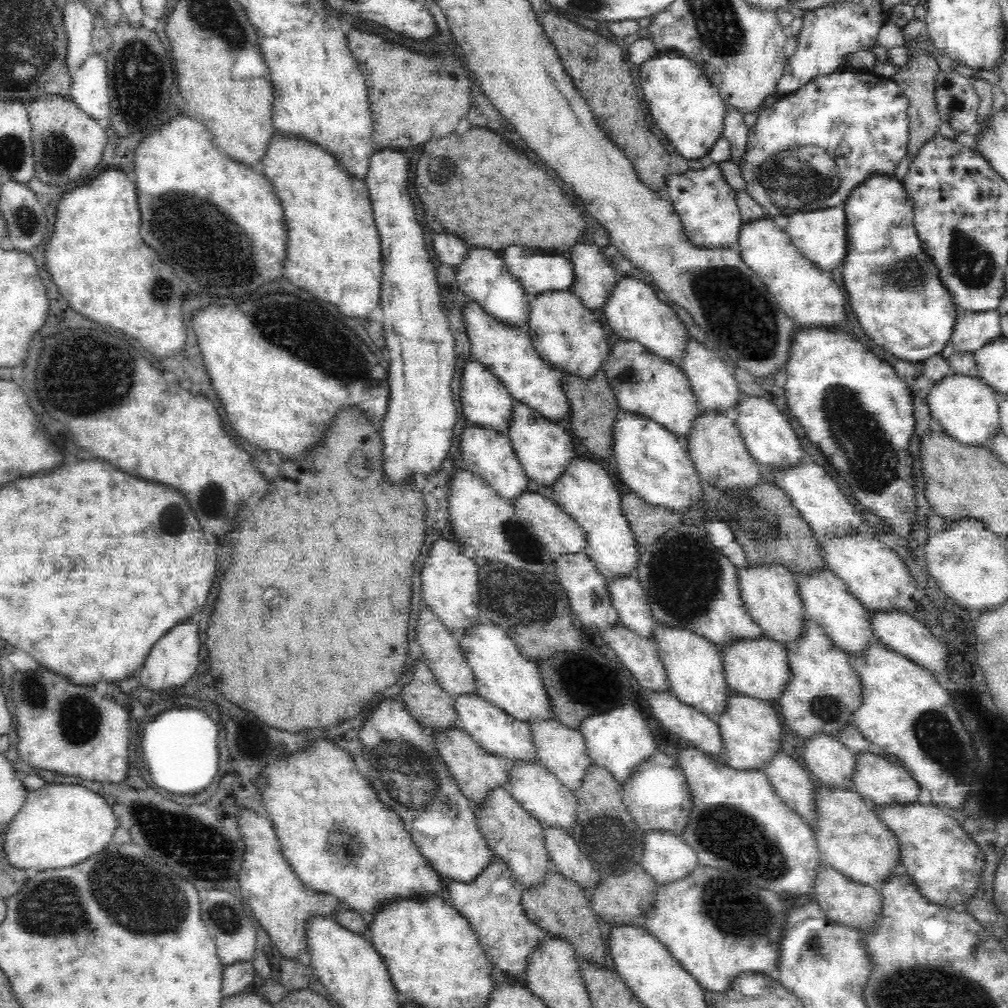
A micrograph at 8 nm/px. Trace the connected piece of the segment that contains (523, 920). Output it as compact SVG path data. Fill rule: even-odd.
M493 854L489 863L470 882L446 880L445 887L448 890L448 896L450 896L449 903L470 924L476 934L478 945L487 954L489 962L511 980L522 982L522 976L526 972L526 957L537 944L542 942L544 934L526 917L521 903L522 888L512 878L507 863Z

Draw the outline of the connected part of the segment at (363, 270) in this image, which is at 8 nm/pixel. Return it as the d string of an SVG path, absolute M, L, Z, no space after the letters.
M272 133L259 165L279 198L286 228L284 274L300 288L330 300L346 316L368 316L380 304L382 253L378 230L373 219L367 184L340 164L334 153L302 135Z

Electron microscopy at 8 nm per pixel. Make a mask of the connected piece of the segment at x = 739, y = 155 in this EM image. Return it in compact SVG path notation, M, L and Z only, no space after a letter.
M726 106L724 119L724 138L728 139L731 146L731 161L740 165L746 158L746 146L748 146L749 129L744 123L744 117L737 110Z

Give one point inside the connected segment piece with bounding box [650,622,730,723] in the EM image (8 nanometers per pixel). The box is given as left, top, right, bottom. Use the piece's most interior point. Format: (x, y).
(692, 663)

